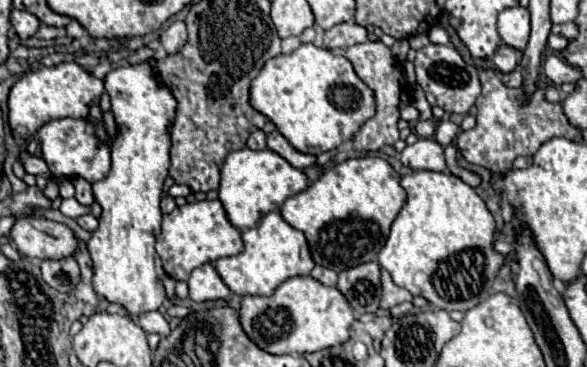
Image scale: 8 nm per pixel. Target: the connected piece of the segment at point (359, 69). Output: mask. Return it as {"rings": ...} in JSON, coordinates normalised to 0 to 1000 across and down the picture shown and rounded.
{"rings":[[[620,114],[620,120],[596,125],[596,131],[589,131],[586,153],[600,169],[610,213],[637,251],[637,267],[641,267],[641,311],[630,327],[624,327],[600,376],[603,409],[641,414],[651,398],[668,398],[678,381],[681,300],[688,283],[695,283],[695,267],[698,267],[681,169],[668,153],[664,131],[658,131],[651,114]]]}

